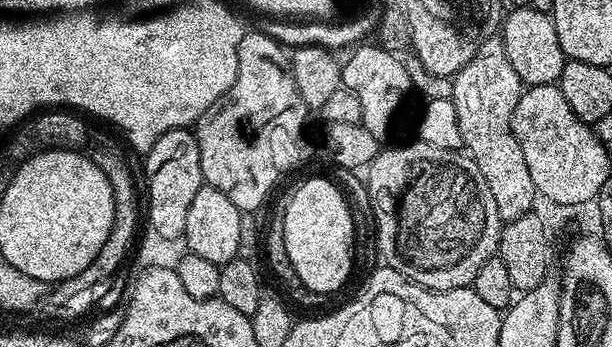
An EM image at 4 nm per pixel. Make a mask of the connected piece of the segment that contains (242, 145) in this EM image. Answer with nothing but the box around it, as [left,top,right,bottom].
[194,30,310,214]

